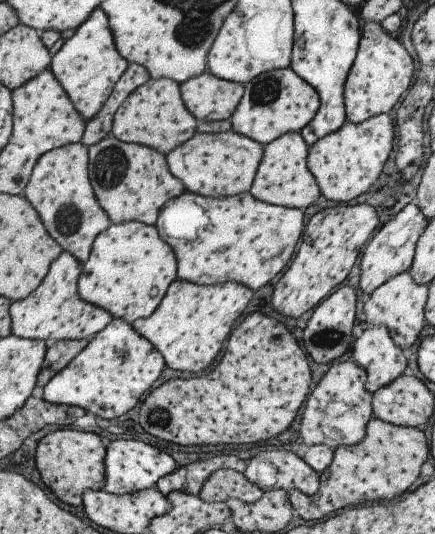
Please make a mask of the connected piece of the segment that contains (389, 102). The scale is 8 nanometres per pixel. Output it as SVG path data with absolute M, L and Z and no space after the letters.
M380 23L362 25L359 48L344 82L345 116L348 122L359 124L375 115L388 114L400 101L412 83L414 61L399 39L382 29Z

